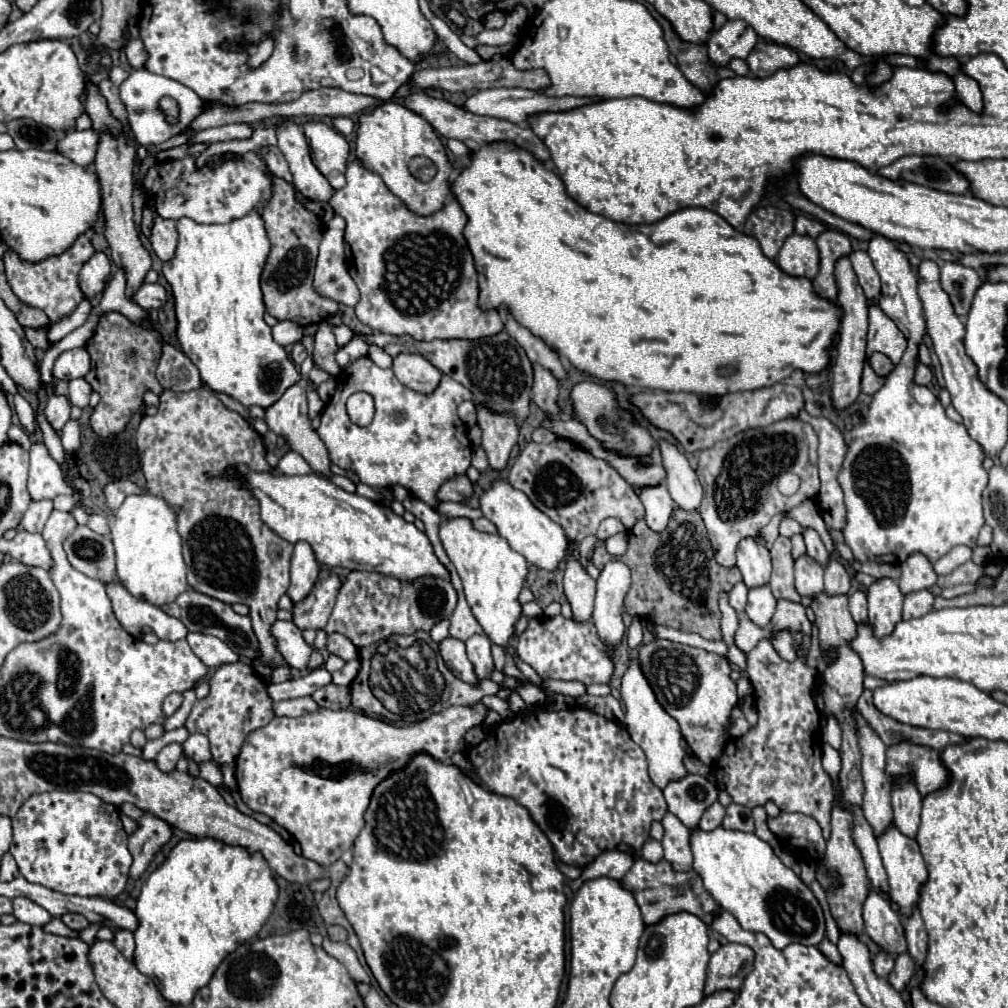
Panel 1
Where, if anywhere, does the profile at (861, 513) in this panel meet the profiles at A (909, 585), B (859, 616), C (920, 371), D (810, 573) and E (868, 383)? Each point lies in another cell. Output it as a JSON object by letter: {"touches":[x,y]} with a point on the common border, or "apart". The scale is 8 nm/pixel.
{"A":{"touches":[921,554]},"B":"apart","C":{"touches":[913,377]},"D":"apart","E":{"touches":[880,386]}}

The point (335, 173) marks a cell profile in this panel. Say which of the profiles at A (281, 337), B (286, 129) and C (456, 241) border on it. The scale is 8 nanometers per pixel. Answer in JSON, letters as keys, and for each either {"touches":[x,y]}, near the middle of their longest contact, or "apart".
{"A":"apart","B":{"touches":[313,161]},"C":{"touches":[344,175]}}

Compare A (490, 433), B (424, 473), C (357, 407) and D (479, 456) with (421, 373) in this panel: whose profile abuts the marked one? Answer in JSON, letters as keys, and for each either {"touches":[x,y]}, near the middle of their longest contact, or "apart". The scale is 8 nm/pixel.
{"A":"apart","B":{"touches":[411,388]},"C":"apart","D":"apart"}

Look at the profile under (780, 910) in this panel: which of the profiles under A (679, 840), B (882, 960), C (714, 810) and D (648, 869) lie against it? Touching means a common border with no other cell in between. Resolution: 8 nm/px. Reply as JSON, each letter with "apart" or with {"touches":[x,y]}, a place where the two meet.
{"A":{"touches":[691,849]},"B":"apart","C":{"touches":[708,830]},"D":{"touches":[705,888]}}

